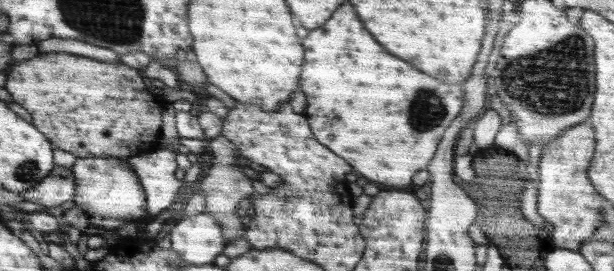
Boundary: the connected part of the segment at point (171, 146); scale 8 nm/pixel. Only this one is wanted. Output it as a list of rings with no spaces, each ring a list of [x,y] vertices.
[[[169,105],[165,109],[165,141],[169,143],[167,146],[163,145],[162,147],[154,148],[149,156],[140,156],[138,153],[135,153],[135,155],[126,159],[126,161],[133,165],[137,175],[141,177],[141,183],[143,183],[147,195],[149,195],[149,214],[151,218],[159,216],[159,213],[163,213],[165,209],[170,210],[171,205],[177,199],[177,195],[184,189],[183,180],[177,177],[177,171],[179,171],[177,151],[184,144],[177,126],[177,112],[173,105]]]

